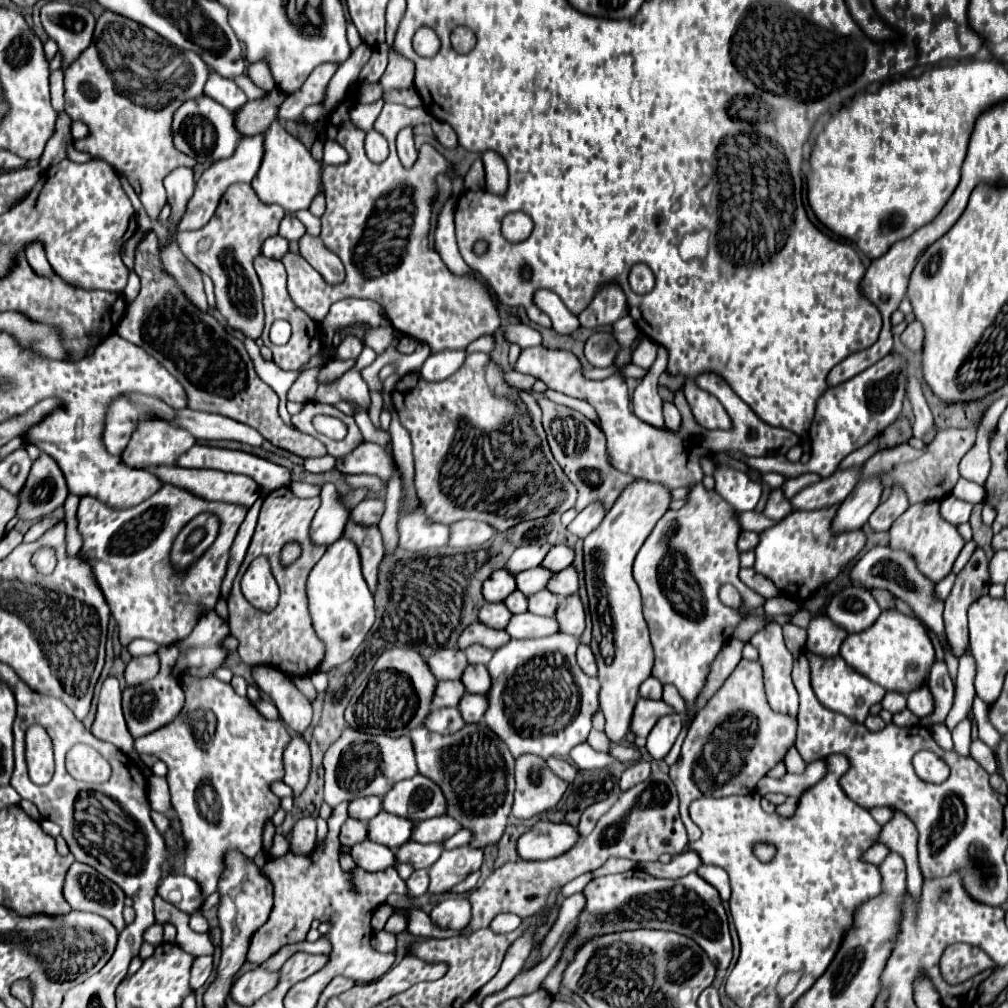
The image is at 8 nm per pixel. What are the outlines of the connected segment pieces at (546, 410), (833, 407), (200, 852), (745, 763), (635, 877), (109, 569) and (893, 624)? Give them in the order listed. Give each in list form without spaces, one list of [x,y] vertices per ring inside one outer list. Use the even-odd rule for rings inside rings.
[[[536,395],[536,401],[542,409],[542,425],[544,425],[552,455],[558,461],[558,465],[562,467],[562,471],[568,475],[568,479],[578,489],[576,511],[582,511],[584,507],[588,507],[592,503],[602,503],[604,509],[610,511],[612,505],[616,503],[616,499],[620,497],[620,493],[624,491],[624,487],[628,483],[632,483],[634,477],[616,471],[608,463],[608,459],[604,455],[606,437],[604,437],[602,429],[594,421],[590,421],[588,417],[580,415],[578,411],[564,407],[564,405],[558,405],[544,395]]]
[[[894,351],[884,359],[880,359],[878,363],[874,363],[872,367],[868,367],[866,371],[862,371],[860,375],[848,379],[846,383],[830,387],[820,397],[820,403],[816,407],[816,417],[810,427],[812,455],[808,463],[790,463],[788,459],[776,459],[776,457],[754,459],[754,457],[744,457],[740,453],[728,453],[728,457],[758,469],[760,473],[776,471],[786,479],[798,477],[802,473],[818,473],[820,477],[830,477],[846,455],[864,447],[900,415],[902,403],[906,399],[908,375],[910,375],[910,363],[900,353]]]
[[[184,675],[184,677],[182,677],[182,691],[184,691],[184,695],[186,695],[186,701],[184,701],[184,707],[182,707],[180,715],[176,715],[176,719],[174,719],[172,723],[160,727],[158,731],[136,739],[136,749],[138,749],[140,753],[156,755],[160,761],[164,761],[164,763],[168,765],[168,785],[170,785],[170,793],[172,793],[172,807],[174,807],[174,811],[176,811],[176,817],[178,817],[178,821],[180,821],[180,825],[182,825],[184,839],[186,839],[186,843],[188,843],[188,845],[186,845],[186,857],[184,857],[184,875],[192,877],[192,879],[200,885],[200,891],[204,891],[202,895],[208,897],[208,895],[212,895],[212,893],[216,891],[218,877],[220,877],[220,873],[222,873],[222,869],[224,869],[224,861],[222,861],[222,859],[224,859],[226,851],[238,849],[238,851],[242,851],[244,855],[254,857],[254,855],[262,849],[262,827],[264,827],[266,819],[272,817],[272,815],[276,813],[276,809],[280,807],[280,799],[270,791],[270,785],[272,785],[272,781],[278,781],[278,779],[284,777],[282,751],[284,751],[284,747],[286,747],[286,743],[288,743],[288,739],[290,739],[290,733],[288,733],[286,725],[282,723],[282,719],[268,721],[266,717],[262,717],[262,715],[256,711],[256,707],[250,703],[248,697],[236,695],[236,693],[232,691],[230,683],[222,683],[222,681],[218,681],[216,677],[196,679],[196,677]],[[208,713],[214,715],[216,723],[208,723]]]
[[[740,661],[736,665],[736,669],[732,671],[732,675],[724,681],[720,691],[694,717],[694,721],[690,725],[690,731],[686,735],[686,741],[682,745],[682,753],[680,753],[678,761],[670,767],[670,777],[676,785],[676,789],[678,789],[678,795],[680,795],[680,815],[682,815],[682,821],[686,825],[690,841],[696,841],[702,835],[700,829],[696,827],[696,823],[688,815],[690,803],[694,799],[700,799],[700,797],[728,797],[728,795],[748,795],[748,793],[752,793],[756,789],[758,781],[772,767],[776,767],[780,761],[784,761],[784,755],[794,745],[796,727],[798,727],[798,721],[794,717],[782,715],[782,713],[776,713],[776,711],[770,709],[770,705],[766,701],[766,693],[764,693],[764,679],[762,679],[760,661]],[[738,711],[746,713],[746,715],[756,715],[756,743],[752,743],[752,733],[748,733],[748,735],[738,733],[736,727],[734,727],[734,733],[732,733],[730,727],[724,727],[726,721],[734,723],[732,719],[734,719],[734,715],[738,715]]]
[[[634,869],[632,873],[618,873],[618,875],[592,879],[584,887],[584,897],[586,897],[586,907],[580,911],[576,919],[574,933],[566,941],[566,947],[558,963],[542,981],[544,989],[552,995],[560,991],[564,969],[568,967],[576,951],[586,941],[608,933],[620,933],[632,929],[676,931],[692,937],[708,953],[712,961],[720,961],[719,968],[727,969],[732,961],[732,939],[728,931],[728,917],[724,905],[720,901],[718,891],[698,873],[690,873],[686,877],[672,881],[672,879],[654,879],[652,875]]]
[[[168,483],[156,495],[152,495],[150,499],[146,499],[132,509],[112,509],[88,495],[80,499],[80,505],[78,505],[78,533],[82,535],[80,557],[90,565],[94,579],[100,591],[104,593],[104,599],[108,601],[112,617],[118,623],[120,643],[124,647],[134,639],[150,639],[150,641],[156,641],[158,645],[174,645],[192,633],[192,629],[198,623],[196,619],[200,619],[204,611],[214,611],[216,601],[220,597],[222,579],[228,571],[230,547],[234,543],[234,537],[244,517],[246,517],[244,507],[198,499],[196,495],[184,489],[176,489],[174,485],[168,485]],[[200,513],[212,513],[220,519],[218,537],[196,563],[184,573],[178,573],[170,563],[172,543],[182,531],[182,527]]]
[[[884,611],[866,631],[850,633],[840,647],[840,655],[850,667],[860,671],[860,675],[888,691],[906,695],[912,691],[912,687],[918,687],[924,681],[924,675],[930,673],[930,667],[936,661],[934,647],[924,625],[900,611]]]

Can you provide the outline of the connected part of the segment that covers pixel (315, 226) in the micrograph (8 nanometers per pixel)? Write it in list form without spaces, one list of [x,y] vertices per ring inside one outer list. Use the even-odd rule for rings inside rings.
[[[302,211],[300,213],[300,221],[304,223],[304,227],[306,227],[306,231],[310,235],[318,235],[320,233],[320,219],[314,217],[310,211]]]

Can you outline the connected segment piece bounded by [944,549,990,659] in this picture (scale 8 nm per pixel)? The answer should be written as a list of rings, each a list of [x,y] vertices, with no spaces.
[[[976,549],[966,567],[956,575],[956,583],[946,599],[946,609],[944,609],[946,637],[956,659],[960,659],[970,645],[966,611],[972,601],[988,593],[988,587],[990,587],[988,559],[982,549]]]

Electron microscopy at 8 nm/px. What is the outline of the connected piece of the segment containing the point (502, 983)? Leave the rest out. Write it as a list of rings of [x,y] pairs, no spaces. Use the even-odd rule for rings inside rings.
[[[532,925],[520,939],[516,939],[516,941],[512,943],[512,947],[508,947],[506,957],[504,957],[504,963],[502,963],[498,975],[494,975],[494,979],[488,981],[488,983],[474,995],[476,1003],[482,1003],[482,999],[484,999],[486,995],[492,995],[492,993],[504,989],[504,987],[522,971],[524,961],[530,957],[530,953],[532,953],[530,949],[534,947],[532,935],[536,935],[536,933],[534,933],[534,925]]]

